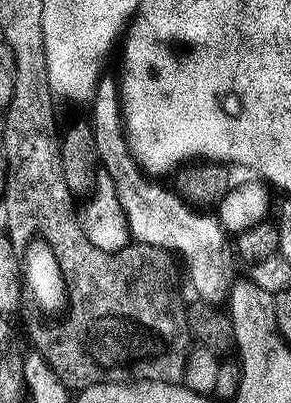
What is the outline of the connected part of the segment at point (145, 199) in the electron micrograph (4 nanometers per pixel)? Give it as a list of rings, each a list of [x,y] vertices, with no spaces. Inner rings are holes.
[[[103,76],[97,81],[97,91],[91,99],[93,106],[93,142],[97,146],[100,165],[117,182],[117,196],[123,212],[129,219],[129,233],[134,243],[143,246],[163,246],[171,248],[189,265],[189,282],[196,297],[220,307],[228,299],[233,289],[233,258],[235,246],[227,237],[226,230],[216,213],[204,214],[201,208],[194,208],[177,192],[164,186],[164,181],[150,176],[138,166],[129,151],[129,140],[125,137],[125,127],[121,116],[119,82],[116,77]]]

